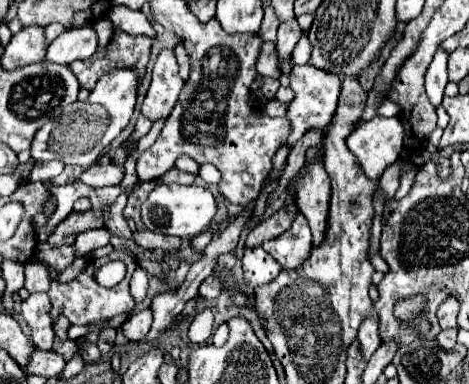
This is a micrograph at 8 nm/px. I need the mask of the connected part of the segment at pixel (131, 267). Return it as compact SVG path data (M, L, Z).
M118 255L118 259L122 259L128 267L128 273L126 273L126 279L122 283L118 283L116 287L102 287L98 285L96 281L96 269L100 269L104 263L108 263L108 257L104 259L92 259L86 269L72 281L72 283L66 283L66 285L58 285L56 281L52 281L50 285L50 291L48 291L48 297L50 297L50 319L56 321L60 315L64 315L70 325L88 325L88 323L94 323L94 321L102 321L102 319L110 319L114 315L122 315L122 313L130 313L134 309L134 297L130 295L130 279L132 279L132 273L136 271L136 261L130 257L130 255Z

